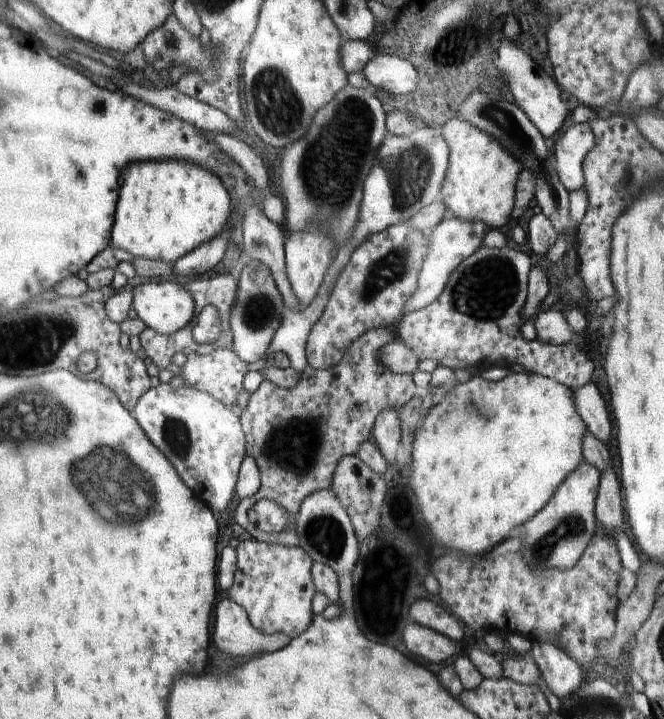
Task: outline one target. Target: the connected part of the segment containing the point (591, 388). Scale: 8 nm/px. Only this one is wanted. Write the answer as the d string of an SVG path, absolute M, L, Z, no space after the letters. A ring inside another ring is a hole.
M590 381L580 389L573 389L573 399L586 428L601 443L610 441L610 414L598 387Z

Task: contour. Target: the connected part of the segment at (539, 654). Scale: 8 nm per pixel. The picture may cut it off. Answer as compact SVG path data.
M534 640L530 652L548 688L559 699L570 696L587 677L580 666L554 643Z

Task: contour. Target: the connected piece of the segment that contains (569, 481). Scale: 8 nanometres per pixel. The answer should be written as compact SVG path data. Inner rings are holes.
M582 462L556 489L546 506L539 510L522 526L521 555L526 566L533 571L555 568L569 571L580 560L586 546L592 540L597 528L595 500L600 484L601 472L590 463Z

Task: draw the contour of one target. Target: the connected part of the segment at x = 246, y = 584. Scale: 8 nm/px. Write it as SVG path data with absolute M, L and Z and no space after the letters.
M249 537L242 538L236 548L237 563L232 586L227 590L230 600L239 604L249 616L256 630L266 634L284 633L293 639L302 634L312 622L312 598L317 591L311 577L313 560L300 547L291 547L257 541Z

